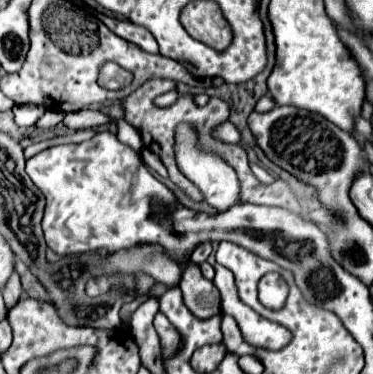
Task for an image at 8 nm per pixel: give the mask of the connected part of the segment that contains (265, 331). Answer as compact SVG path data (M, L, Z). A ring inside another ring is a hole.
M215 273L213 285L221 293L221 313L227 313L237 321L239 331L249 345L269 351L279 351L291 341L292 334L289 330L281 327L279 323L263 319L239 301L231 273L223 277L217 277Z

